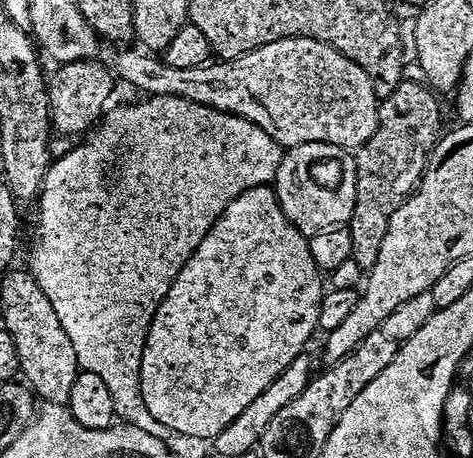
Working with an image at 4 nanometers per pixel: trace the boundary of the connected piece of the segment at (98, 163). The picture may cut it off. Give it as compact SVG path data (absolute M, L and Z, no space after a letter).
M151 94L139 97L139 102L130 102L127 106L111 105L103 113L100 121L81 139L79 146L74 146L63 158L55 157L50 167L46 169L42 177L42 188L37 195L38 202L38 239L30 246L30 264L28 270L37 280L40 288L48 296L61 327L64 328L70 340L73 351L78 357L78 364L84 370L105 371L105 366L113 360L117 354L126 354L130 361L130 370L137 372L142 363L144 344L148 336L148 328L152 324L152 316L156 316L156 308L164 296L168 296L168 288L172 288L172 280L188 264L188 256L196 252L200 240L212 228L219 216L228 208L228 204L240 192L244 192L253 186L265 186L273 183L276 172L280 168L280 160L284 148L264 128L256 128L248 120L244 120L235 114L225 114L219 110L213 110L207 106L196 104L192 100L184 100L176 96L160 96Z

